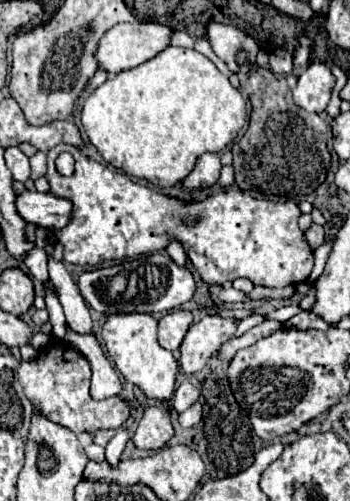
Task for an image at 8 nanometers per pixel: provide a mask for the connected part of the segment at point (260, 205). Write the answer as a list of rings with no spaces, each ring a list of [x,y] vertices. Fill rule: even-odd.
[[[57,144],[47,152],[47,174],[49,180],[49,192],[57,198],[71,200],[71,220],[61,230],[51,232],[53,242],[59,242],[63,246],[65,262],[79,264],[79,266],[95,266],[103,260],[123,258],[123,256],[139,256],[139,254],[151,254],[157,250],[167,248],[167,244],[177,238],[187,258],[191,260],[193,268],[197,270],[199,278],[207,286],[221,286],[225,280],[235,278],[247,278],[253,284],[261,286],[287,286],[287,284],[299,284],[305,280],[313,268],[313,252],[305,242],[303,232],[299,230],[299,206],[294,200],[272,201],[257,193],[239,188],[225,188],[223,192],[211,194],[205,200],[179,200],[161,192],[155,192],[153,188],[139,186],[133,182],[127,174],[103,168],[93,158],[87,158],[81,154],[79,148],[71,144]],[[61,152],[71,152],[75,158],[75,174],[71,178],[59,176],[55,170],[55,158]]]

